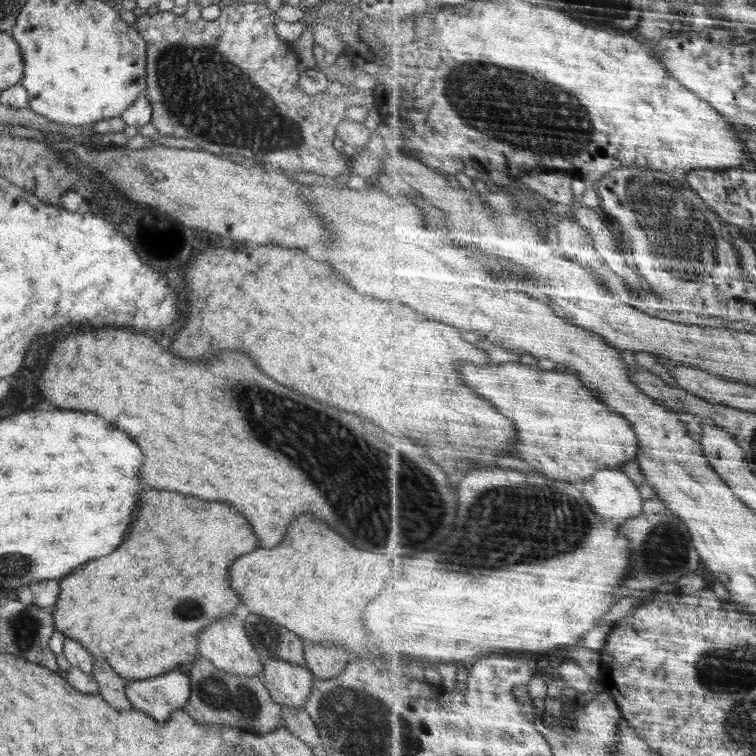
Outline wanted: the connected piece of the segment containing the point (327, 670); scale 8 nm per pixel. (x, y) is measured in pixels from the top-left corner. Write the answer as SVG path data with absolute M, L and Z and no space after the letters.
M303 641L305 666L314 678L328 680L336 678L350 660L349 650L328 643L312 644Z

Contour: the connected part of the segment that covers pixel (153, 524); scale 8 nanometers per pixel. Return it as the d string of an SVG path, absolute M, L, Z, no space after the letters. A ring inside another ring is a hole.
M144 490L144 492L140 492L138 500L140 500L140 506L138 506L138 512L136 512L136 520L132 522L130 532L124 538L124 544L120 544L120 548L116 548L116 552L112 552L104 558L90 560L88 564L80 564L80 568L76 568L72 574L64 576L60 580L60 594L52 613L53 626L56 632L62 632L65 637L72 640L78 640L88 652L91 652L98 659L104 658L110 666L114 666L114 672L117 672L128 681L160 676L180 667L178 664L190 664L196 661L196 656L198 656L196 634L200 632L200 628L212 624L212 620L218 620L218 618L224 618L224 616L232 614L240 606L240 598L230 588L228 578L226 578L228 566L240 554L246 554L246 552L254 550L256 542L258 542L252 528L250 528L250 524L244 520L244 516L238 514L234 508L222 504L222 502L206 502L206 500L198 500L194 496L182 496L178 492L160 492L160 490ZM162 578L166 582L162 586L156 586L156 580L162 580Z

